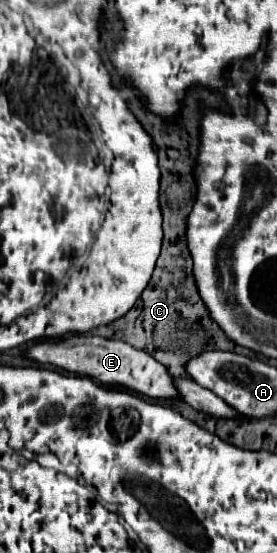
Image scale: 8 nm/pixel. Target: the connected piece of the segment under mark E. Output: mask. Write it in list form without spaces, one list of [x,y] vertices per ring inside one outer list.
[[[73,335],[59,343],[37,343],[27,355],[39,363],[53,363],[71,373],[81,373],[97,379],[103,385],[123,385],[131,391],[137,391],[151,399],[171,399],[179,397],[175,393],[175,385],[171,385],[171,373],[165,365],[155,361],[147,351],[135,349],[123,341],[111,341],[91,335]]]

